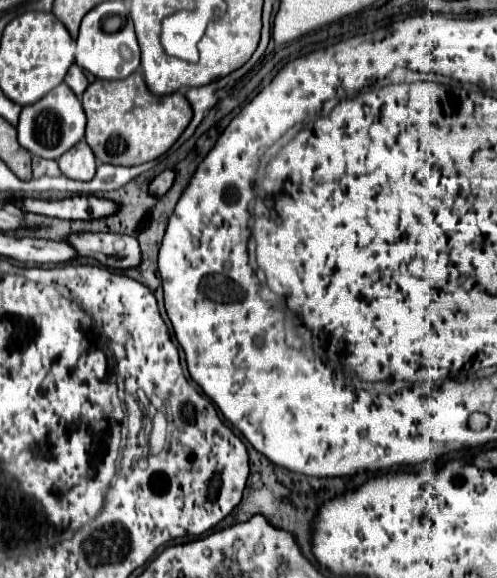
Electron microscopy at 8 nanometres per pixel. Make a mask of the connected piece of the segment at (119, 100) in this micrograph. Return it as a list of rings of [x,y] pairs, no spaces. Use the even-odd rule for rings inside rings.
[[[74,63],[64,81],[78,97],[82,97],[82,107],[88,117],[86,143],[96,155],[98,163],[114,165],[140,165],[152,161],[166,153],[174,141],[182,135],[192,119],[190,103],[182,93],[154,95],[148,91],[142,75],[136,71],[120,81],[96,79],[88,85],[82,69]],[[86,89],[86,91],[84,91]],[[84,93],[84,95],[82,95]]]

